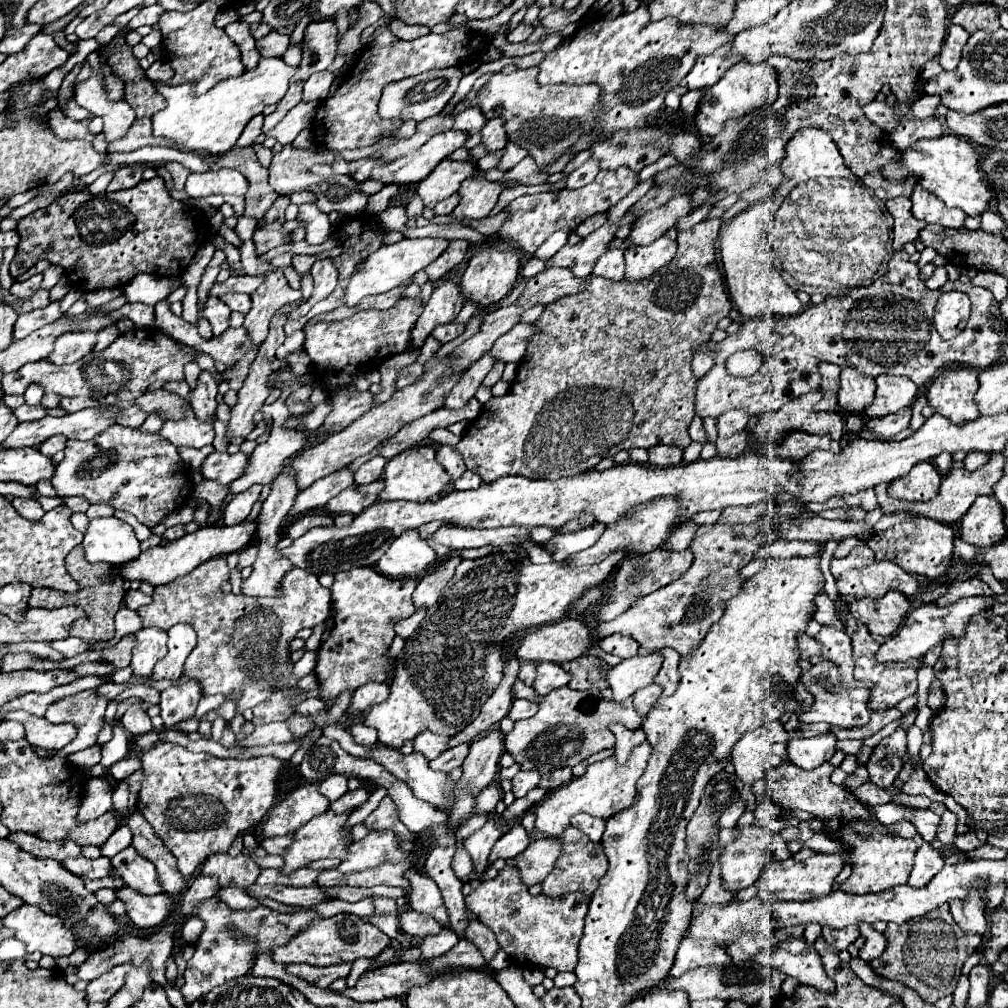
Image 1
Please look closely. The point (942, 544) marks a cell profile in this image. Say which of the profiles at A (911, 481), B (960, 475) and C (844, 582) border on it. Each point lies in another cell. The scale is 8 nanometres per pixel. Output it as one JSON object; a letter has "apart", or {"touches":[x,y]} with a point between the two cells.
{"A":"apart","B":{"touches":[933,520]},"C":{"touches":[899,566]}}

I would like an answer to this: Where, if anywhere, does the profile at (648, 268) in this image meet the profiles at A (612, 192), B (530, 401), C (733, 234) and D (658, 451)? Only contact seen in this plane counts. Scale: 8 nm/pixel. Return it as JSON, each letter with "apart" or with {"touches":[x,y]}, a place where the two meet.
{"A":"apart","B":{"touches":[656,270]},"C":"apart","D":"apart"}

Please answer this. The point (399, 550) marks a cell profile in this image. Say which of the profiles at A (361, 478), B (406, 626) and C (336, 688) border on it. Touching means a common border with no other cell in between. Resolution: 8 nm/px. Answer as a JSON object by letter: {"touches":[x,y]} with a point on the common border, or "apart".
{"A":"apart","B":"apart","C":{"touches":[395,578]}}

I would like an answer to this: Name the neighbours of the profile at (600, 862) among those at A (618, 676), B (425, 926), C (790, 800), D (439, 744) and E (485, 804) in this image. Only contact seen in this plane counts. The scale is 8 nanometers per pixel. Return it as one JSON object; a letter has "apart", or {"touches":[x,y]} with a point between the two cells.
{"A":"apart","B":"apart","C":"apart","D":"apart","E":"apart"}

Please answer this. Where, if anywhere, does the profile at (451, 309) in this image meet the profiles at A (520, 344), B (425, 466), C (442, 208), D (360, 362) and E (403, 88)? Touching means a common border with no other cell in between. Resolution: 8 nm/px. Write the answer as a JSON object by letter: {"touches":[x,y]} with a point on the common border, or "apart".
{"A":"apart","B":"apart","C":"apart","D":{"touches":[413,326]},"E":"apart"}

